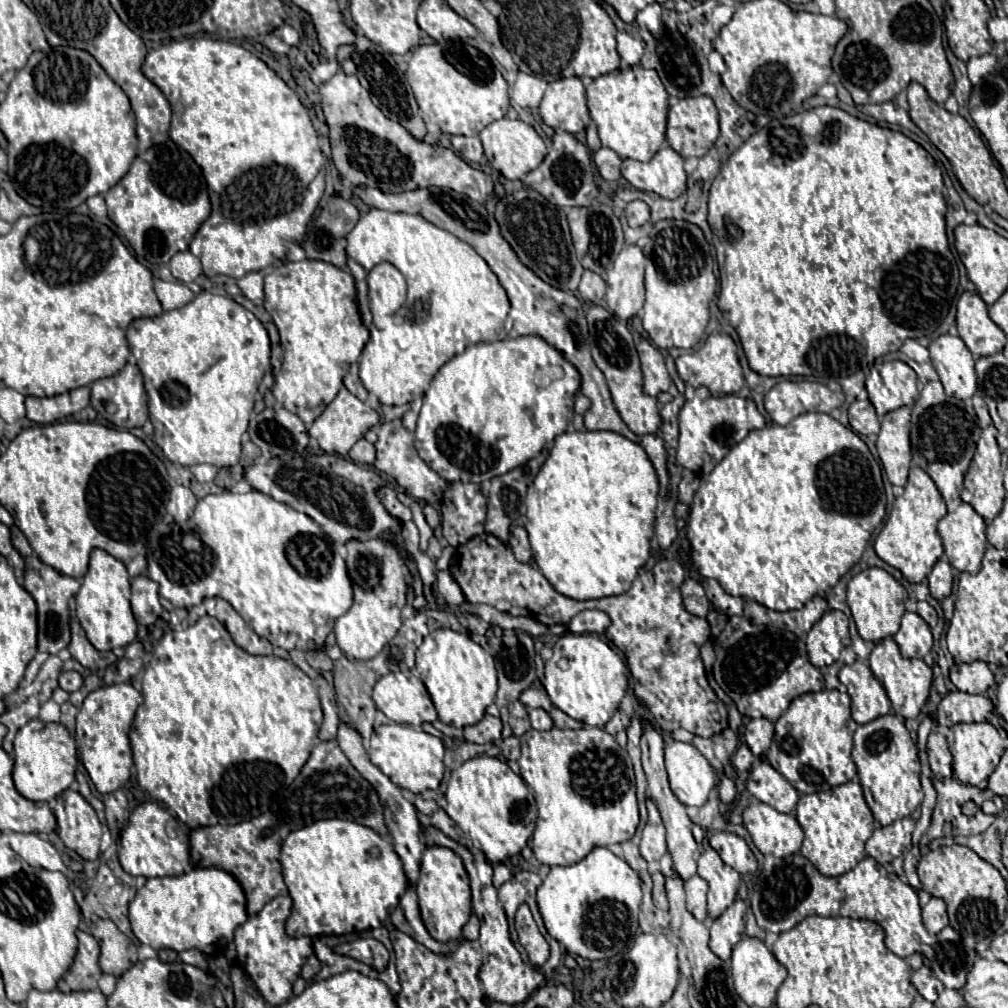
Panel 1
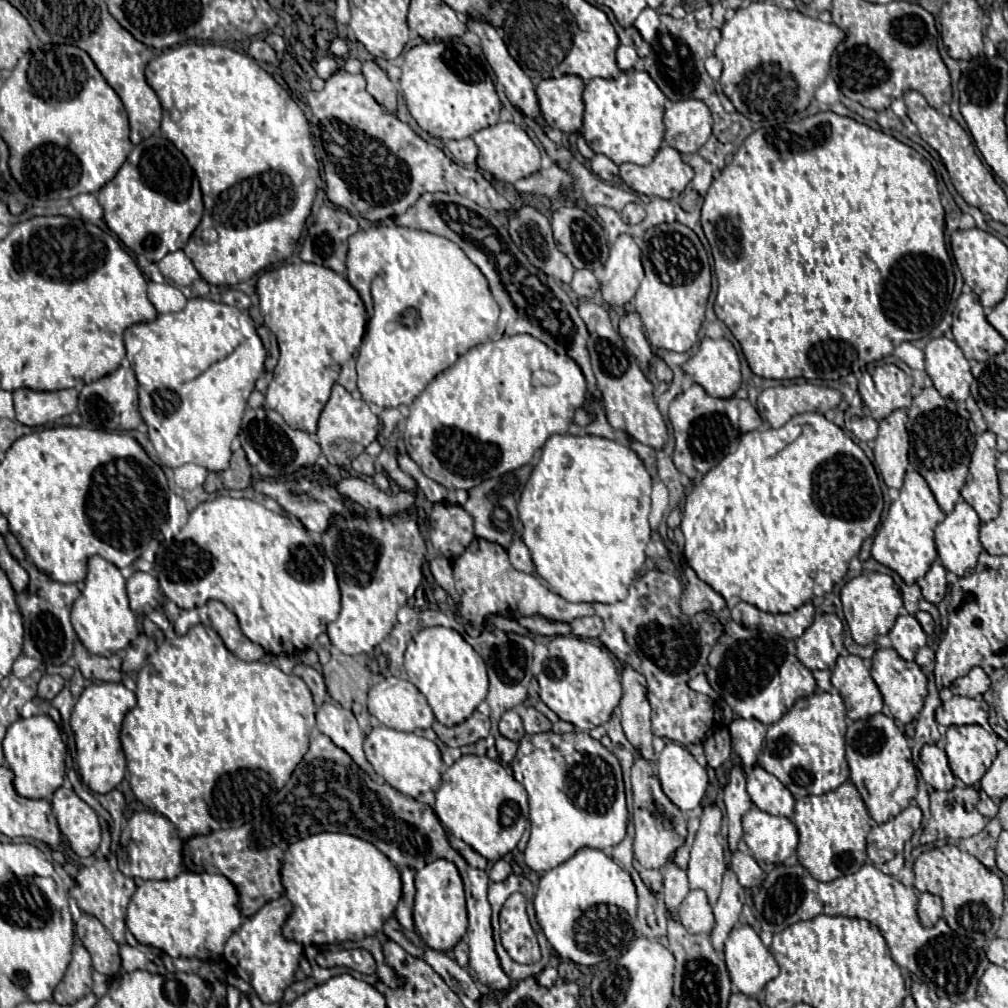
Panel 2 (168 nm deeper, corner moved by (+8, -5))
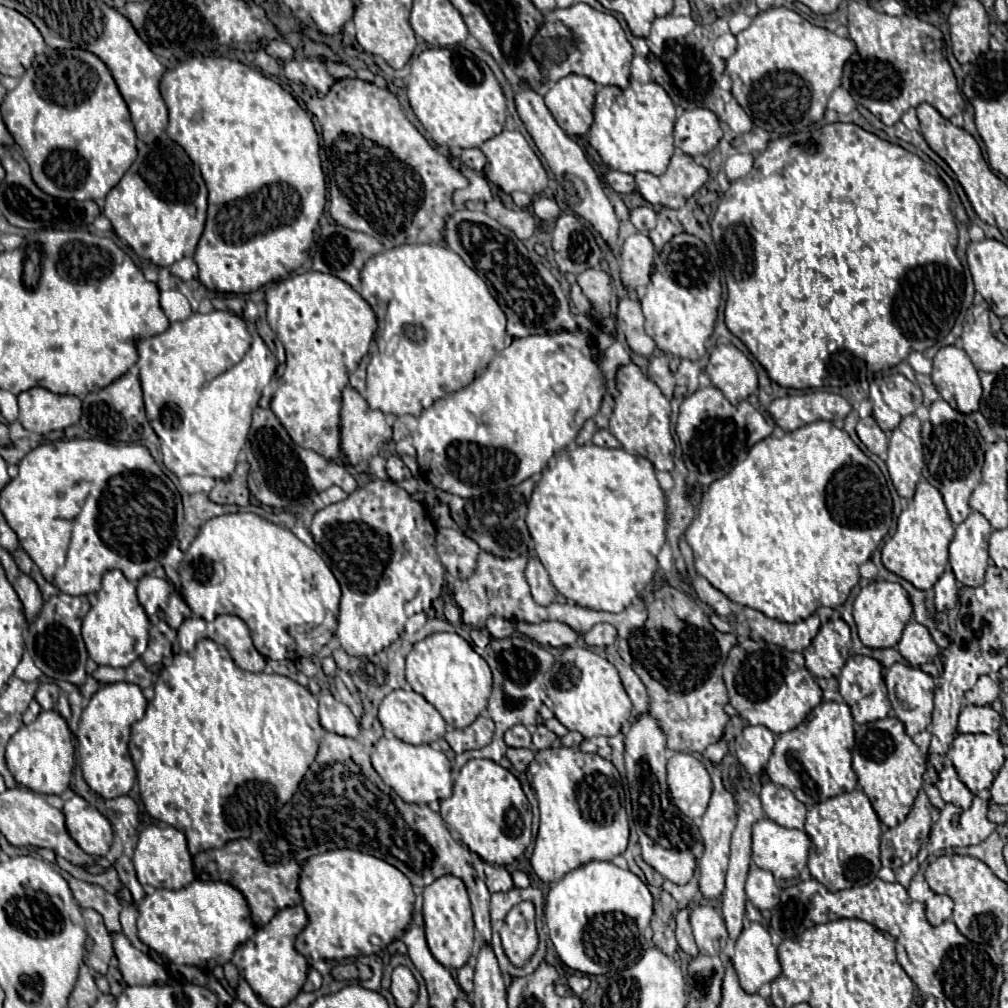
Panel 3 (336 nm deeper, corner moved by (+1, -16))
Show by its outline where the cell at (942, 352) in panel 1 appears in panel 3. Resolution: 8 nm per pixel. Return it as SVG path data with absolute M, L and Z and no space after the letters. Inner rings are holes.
M956 346L940 348L934 356L932 382L944 400L952 402L954 398L960 412L970 414L978 410L982 386L978 372L964 350Z

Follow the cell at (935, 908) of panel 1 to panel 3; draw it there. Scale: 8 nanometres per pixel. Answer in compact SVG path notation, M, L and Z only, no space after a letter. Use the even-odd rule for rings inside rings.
M934 896L926 902L926 918L932 926L940 926L942 922L952 918L952 906L954 902L950 896Z

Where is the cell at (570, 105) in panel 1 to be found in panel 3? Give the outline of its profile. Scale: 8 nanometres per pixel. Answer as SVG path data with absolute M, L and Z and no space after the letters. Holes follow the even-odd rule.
M578 74L558 80L544 96L558 126L570 136L584 136L592 126L596 84Z

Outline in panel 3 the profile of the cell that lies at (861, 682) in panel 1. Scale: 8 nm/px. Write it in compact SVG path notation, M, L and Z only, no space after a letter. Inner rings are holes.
M850 656L838 678L840 694L858 724L882 720L890 712L890 700L882 678L882 666L868 656Z

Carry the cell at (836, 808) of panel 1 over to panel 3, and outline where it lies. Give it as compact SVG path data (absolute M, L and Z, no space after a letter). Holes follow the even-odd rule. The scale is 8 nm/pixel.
M860 788L816 804L806 816L806 834L812 840L812 848L808 854L810 874L830 892L864 886L876 878L880 870L878 846L882 824L868 796Z

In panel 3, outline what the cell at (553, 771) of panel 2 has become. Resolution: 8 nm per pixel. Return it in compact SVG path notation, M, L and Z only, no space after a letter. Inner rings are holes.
M566 746L536 750L534 760L526 770L526 780L536 792L536 800L540 806L540 830L530 864L542 882L548 884L556 882L566 872L590 860L612 860L614 856L624 854L628 846L628 816L620 804L622 778L610 760L604 760L598 754L582 752L580 748L566 748Z

